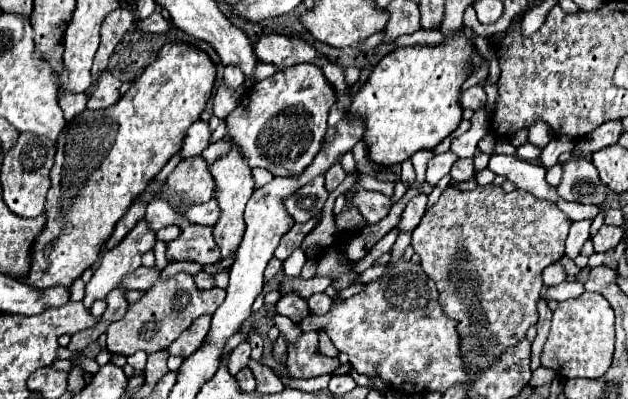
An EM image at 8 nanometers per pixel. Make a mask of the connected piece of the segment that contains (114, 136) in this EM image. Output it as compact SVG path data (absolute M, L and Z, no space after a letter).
M171 41L161 47L157 59L121 97L121 103L101 111L85 109L81 115L65 125L65 131L61 131L57 139L57 155L51 171L51 189L47 193L45 205L47 223L45 229L39 233L37 241L33 243L29 277L21 281L37 289L47 289L53 285L69 287L77 277L81 277L85 269L89 269L97 261L97 255L103 243L111 237L115 223L147 189L147 185L163 169L163 165L179 151L185 139L185 131L195 121L199 121L199 115L203 113L211 97L215 79L217 65L205 51L185 41Z

